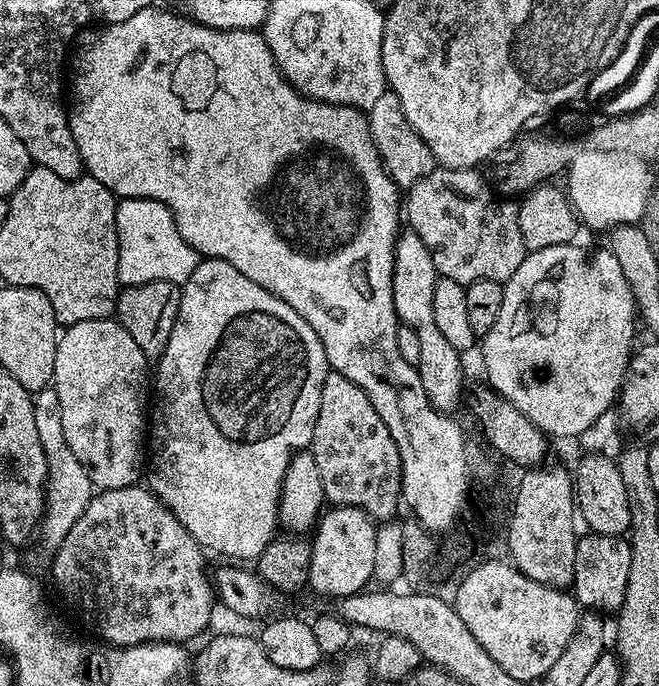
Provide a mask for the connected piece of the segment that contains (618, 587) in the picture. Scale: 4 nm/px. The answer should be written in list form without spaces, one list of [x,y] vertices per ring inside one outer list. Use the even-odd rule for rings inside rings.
[[[588,532],[577,539],[570,591],[581,609],[619,613],[626,598],[626,582],[630,582],[630,543],[624,536]]]

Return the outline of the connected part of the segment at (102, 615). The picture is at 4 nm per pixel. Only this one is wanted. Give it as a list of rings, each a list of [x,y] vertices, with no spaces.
[[[132,485],[130,487],[107,488],[99,491],[90,502],[90,506],[82,514],[82,518],[78,518],[74,522],[74,526],[66,534],[63,539],[62,546],[53,553],[52,574],[58,588],[65,600],[76,610],[78,610],[92,626],[94,633],[103,643],[111,647],[141,647],[151,644],[182,644],[184,640],[188,640],[198,635],[210,622],[214,606],[216,607],[215,587],[211,575],[207,574],[206,558],[204,549],[193,537],[192,534],[172,511],[162,503],[151,489],[143,485]]]

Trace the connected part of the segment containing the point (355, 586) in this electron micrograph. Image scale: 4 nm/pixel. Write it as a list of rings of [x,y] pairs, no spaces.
[[[329,507],[321,515],[310,540],[312,553],[307,587],[313,588],[320,596],[332,596],[331,598],[353,596],[356,592],[365,591],[375,570],[377,527],[377,521],[367,516],[360,508]]]

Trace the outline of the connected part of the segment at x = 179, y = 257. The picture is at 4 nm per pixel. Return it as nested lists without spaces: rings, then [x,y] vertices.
[[[124,198],[116,206],[118,278],[121,285],[168,282],[182,286],[202,259],[178,234],[172,211],[157,200]]]

